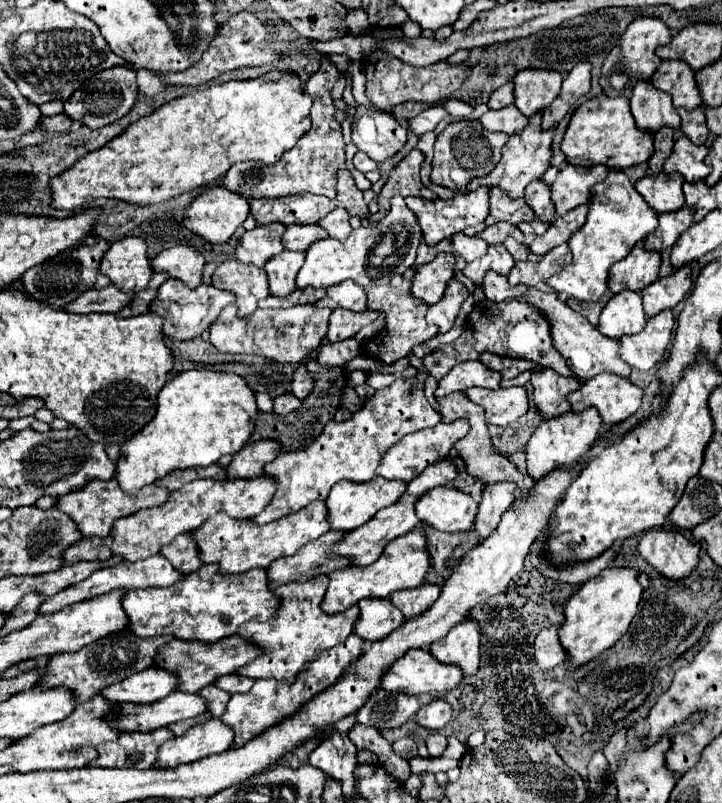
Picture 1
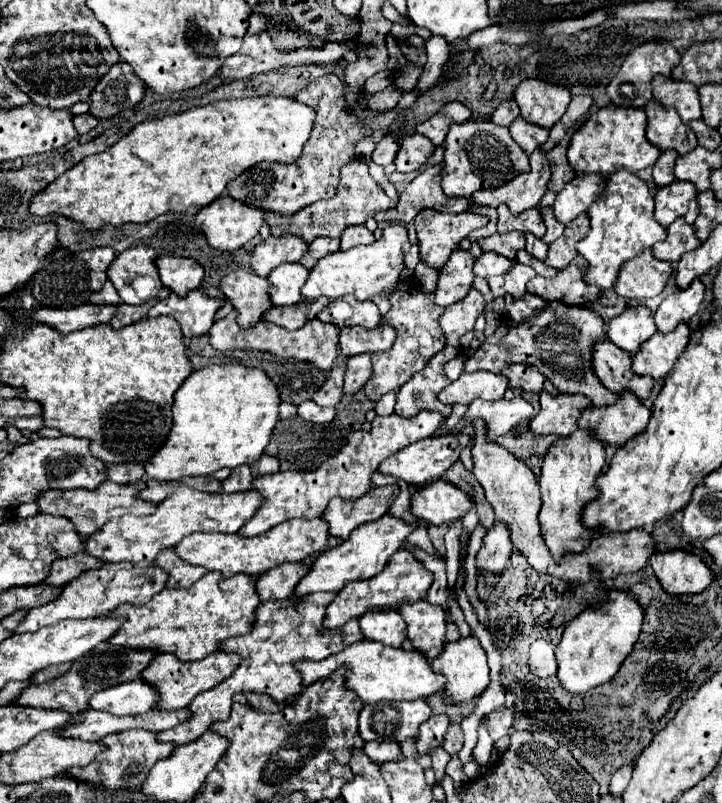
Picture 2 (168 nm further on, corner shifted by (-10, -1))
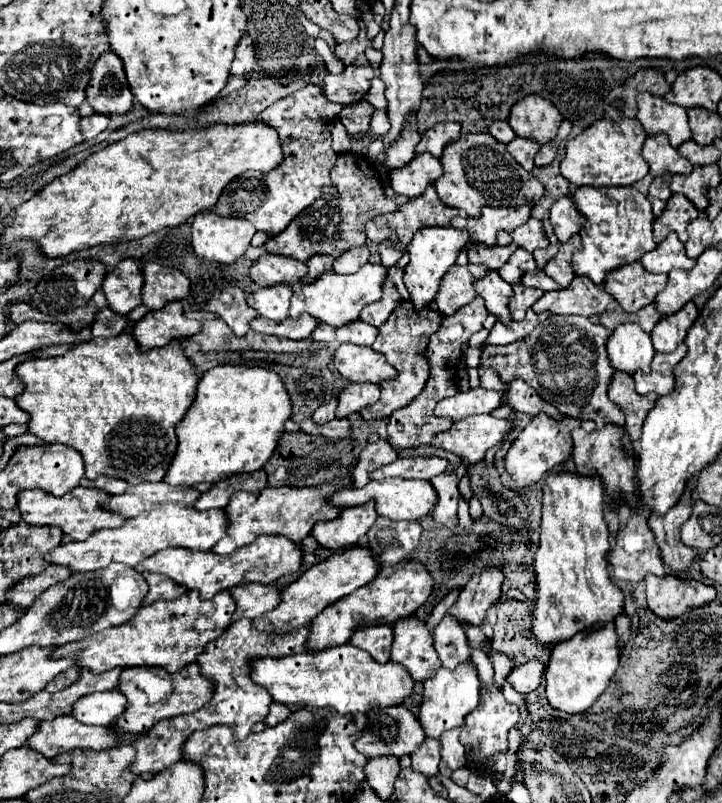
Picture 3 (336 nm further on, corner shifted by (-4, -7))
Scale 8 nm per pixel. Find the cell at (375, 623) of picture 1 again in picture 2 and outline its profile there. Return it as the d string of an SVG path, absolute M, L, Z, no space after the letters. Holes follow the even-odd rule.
M396 610L366 612L366 616L360 618L360 630L364 638L394 648L402 646L402 642L406 640L406 622L402 620L402 614L398 614Z

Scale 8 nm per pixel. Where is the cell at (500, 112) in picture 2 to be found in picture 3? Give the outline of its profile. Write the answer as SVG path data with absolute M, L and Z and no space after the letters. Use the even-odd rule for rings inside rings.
M494 122L494 124L488 128L488 132L490 132L498 142L506 142L506 144L512 142L514 136L516 136L508 122Z

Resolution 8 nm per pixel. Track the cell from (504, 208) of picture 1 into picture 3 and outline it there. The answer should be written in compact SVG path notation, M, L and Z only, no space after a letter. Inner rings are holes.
M530 218L524 226L516 228L512 234L508 234L514 244L524 248L526 252L534 252L536 248L548 246L548 236L544 232L544 224L536 218Z

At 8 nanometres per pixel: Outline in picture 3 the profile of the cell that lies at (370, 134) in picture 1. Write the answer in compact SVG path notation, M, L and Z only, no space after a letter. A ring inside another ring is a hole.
M418 154L408 166L390 172L390 186L396 194L406 198L418 198L428 184L434 184L442 174L438 158L432 154Z

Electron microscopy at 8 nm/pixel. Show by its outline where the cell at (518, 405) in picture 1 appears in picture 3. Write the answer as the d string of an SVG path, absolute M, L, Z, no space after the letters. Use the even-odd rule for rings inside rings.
M478 414L454 422L448 432L440 434L442 438L434 438L430 444L434 448L454 452L468 464L478 464L486 450L498 444L510 428L512 424L508 420L500 420L490 414Z

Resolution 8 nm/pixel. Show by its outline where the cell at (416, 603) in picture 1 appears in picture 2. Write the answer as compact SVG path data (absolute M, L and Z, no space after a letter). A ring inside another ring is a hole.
M418 600L414 604L402 604L398 612L408 624L408 640L412 646L428 658L436 658L442 652L446 636L446 608Z

